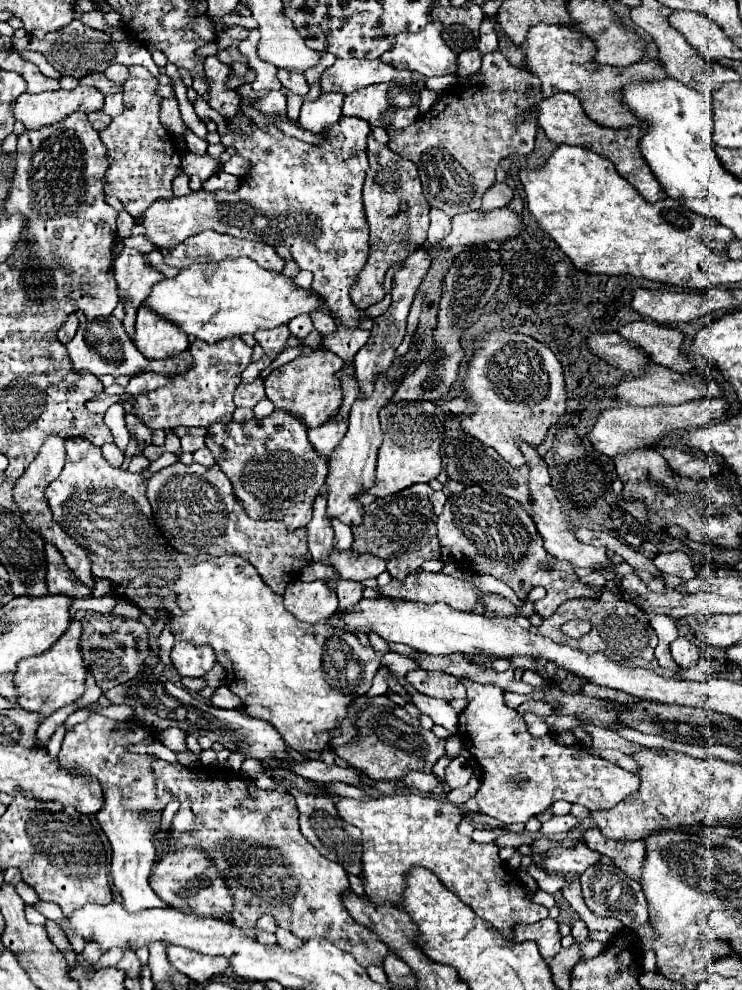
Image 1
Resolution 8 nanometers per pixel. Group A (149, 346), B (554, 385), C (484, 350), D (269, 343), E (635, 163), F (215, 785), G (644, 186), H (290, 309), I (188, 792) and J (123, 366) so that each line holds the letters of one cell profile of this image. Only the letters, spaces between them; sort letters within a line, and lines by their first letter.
A
B C
D
E G
F I
H
J

